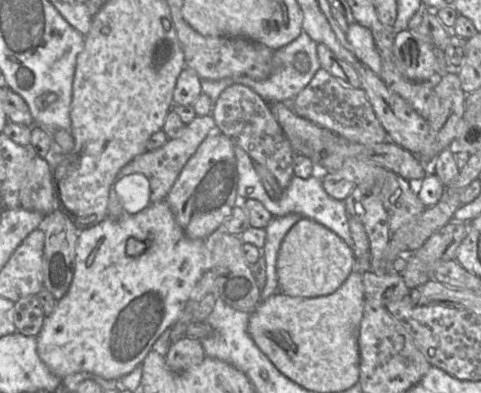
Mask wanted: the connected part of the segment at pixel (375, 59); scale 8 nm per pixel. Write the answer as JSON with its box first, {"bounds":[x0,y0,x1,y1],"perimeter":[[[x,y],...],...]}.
{"bounds":[345,22,381,76],"perimeter":[[[354,22],[345,32],[345,37],[358,60],[379,76],[381,72],[381,59],[376,50],[371,31]]]}

